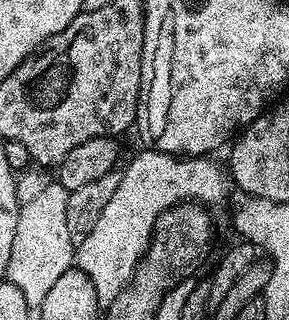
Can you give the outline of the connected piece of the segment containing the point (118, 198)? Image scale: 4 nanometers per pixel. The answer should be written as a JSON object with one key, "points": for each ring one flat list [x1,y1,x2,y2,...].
{"points":[[148,148,140,151,142,154,137,154,129,162,129,167,124,167,121,170,121,179,119,180,119,188,115,188,115,193,111,196,111,201,103,207,103,212,99,215,99,221,96,222,95,228,91,228,91,233,87,236,87,240,76,243,75,246,75,266,76,269,83,271,86,276,91,280,91,284,95,286,95,296,98,303,108,304,116,300,119,296,119,292,123,292,128,286,129,281,132,280,133,274,137,271,137,266,141,262,141,258,145,254,145,249,149,247,149,241,153,235,153,229,155,224,159,220,159,216,163,212,167,212,173,206,180,206,182,204,204,204,206,207,213,208,216,202,221,202,225,198,225,182,227,186,227,178,221,170,212,161,214,160,209,156,174,156,172,154,160,154,158,150,150,150]]}

